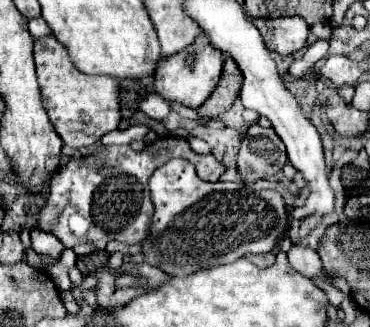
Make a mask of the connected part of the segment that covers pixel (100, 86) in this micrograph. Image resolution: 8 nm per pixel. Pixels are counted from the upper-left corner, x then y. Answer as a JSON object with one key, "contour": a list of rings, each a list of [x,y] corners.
{"contour":[[[44,36],[34,40],[34,62],[42,90],[42,104],[48,118],[62,138],[72,148],[82,148],[98,142],[104,134],[112,132],[120,124],[120,100],[118,80],[112,76],[88,76],[74,68],[66,48],[54,38]]]}

